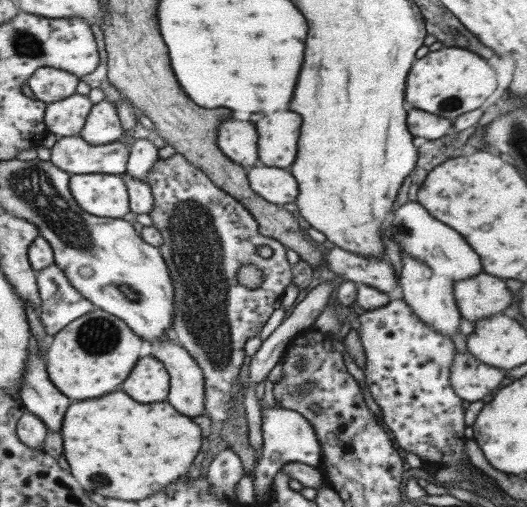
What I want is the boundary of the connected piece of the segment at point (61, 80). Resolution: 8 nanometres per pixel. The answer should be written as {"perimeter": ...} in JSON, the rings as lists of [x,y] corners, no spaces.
{"perimeter":[[[45,66],[36,69],[27,83],[37,101],[50,104],[75,94],[79,81],[67,70]]]}

